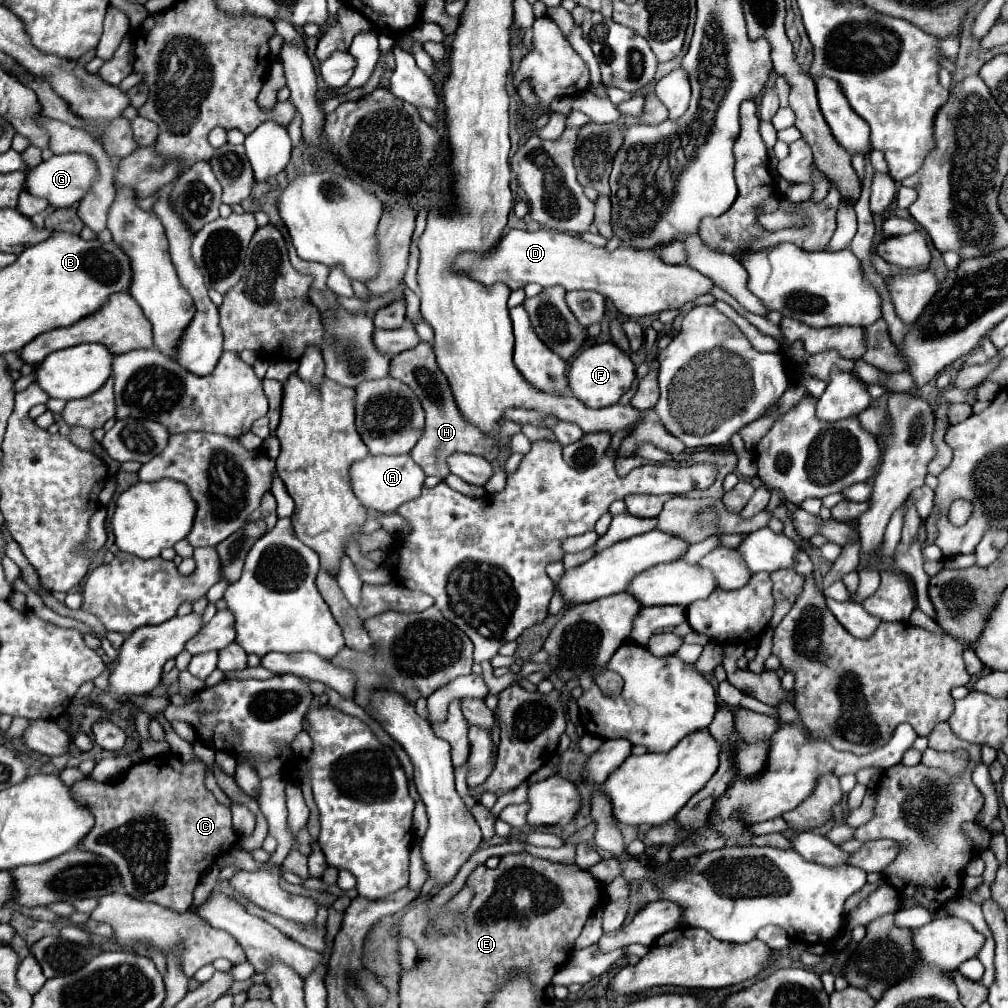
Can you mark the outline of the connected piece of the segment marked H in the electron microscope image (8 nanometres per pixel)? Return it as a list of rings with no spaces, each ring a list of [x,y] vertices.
[[[419,343],[415,349],[395,355],[391,361],[391,377],[409,385],[425,409],[423,437],[417,441],[417,445],[409,453],[413,457],[413,461],[425,471],[425,475],[435,475],[443,481],[449,475],[449,467],[447,467],[449,455],[471,453],[471,455],[485,457],[493,449],[493,439],[463,419],[463,415],[455,403],[455,397],[451,393],[449,381],[443,375],[443,371],[437,367],[435,353],[429,343]]]

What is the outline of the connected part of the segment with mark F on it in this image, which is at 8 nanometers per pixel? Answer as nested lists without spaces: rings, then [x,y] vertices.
[[[595,343],[593,347],[583,349],[569,367],[569,385],[577,399],[581,399],[587,407],[599,409],[615,405],[621,395],[631,387],[635,379],[635,365],[625,351],[621,351],[615,343]]]

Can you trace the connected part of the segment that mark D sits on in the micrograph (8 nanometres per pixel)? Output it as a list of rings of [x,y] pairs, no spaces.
[[[511,229],[501,237],[497,249],[491,253],[461,253],[455,269],[469,273],[483,285],[503,281],[513,291],[523,289],[527,283],[539,283],[541,287],[561,285],[567,291],[591,289],[605,295],[619,313],[629,317],[679,309],[683,303],[709,293],[713,285],[709,277],[687,265],[663,263],[655,251],[617,247],[613,253],[609,253],[603,247],[593,247],[581,241],[577,235],[545,229],[533,233]]]

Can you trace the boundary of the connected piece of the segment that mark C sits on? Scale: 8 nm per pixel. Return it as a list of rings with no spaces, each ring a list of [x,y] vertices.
[[[149,759],[133,765],[117,783],[95,783],[91,779],[81,779],[71,787],[71,795],[95,817],[93,829],[83,837],[77,849],[109,859],[117,867],[127,895],[139,901],[157,903],[175,913],[185,913],[189,909],[199,877],[215,863],[219,855],[231,851],[235,847],[233,843],[239,841],[231,821],[231,809],[219,803],[205,787],[203,761],[183,763],[177,759],[177,767],[169,767],[161,759]]]

